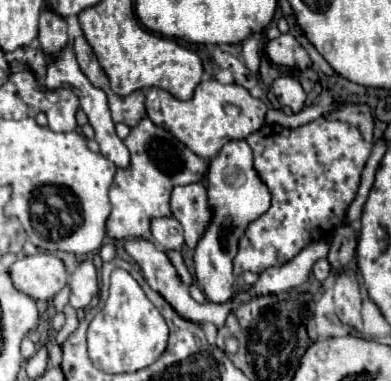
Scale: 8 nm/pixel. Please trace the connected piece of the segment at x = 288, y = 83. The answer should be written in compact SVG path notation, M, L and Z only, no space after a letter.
M279 76L273 86L273 94L277 96L281 106L289 106L293 112L299 112L305 106L305 90L301 88L299 80L293 76Z

